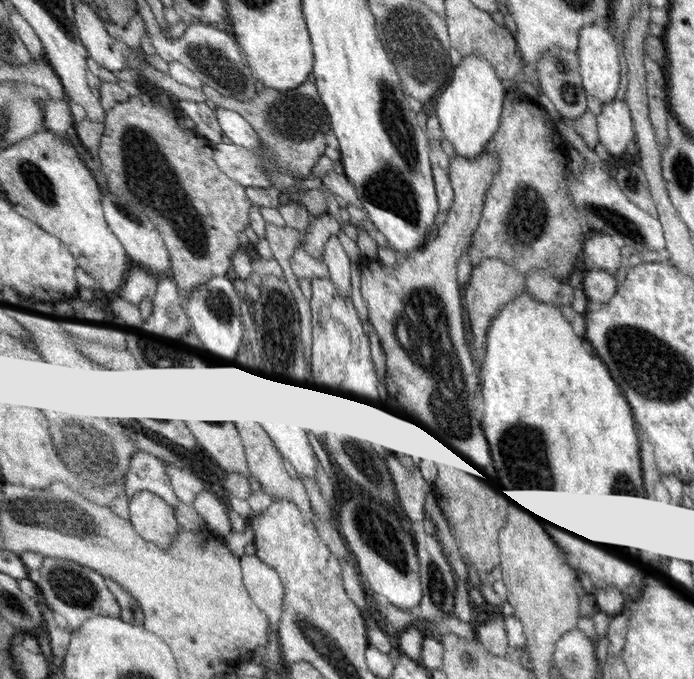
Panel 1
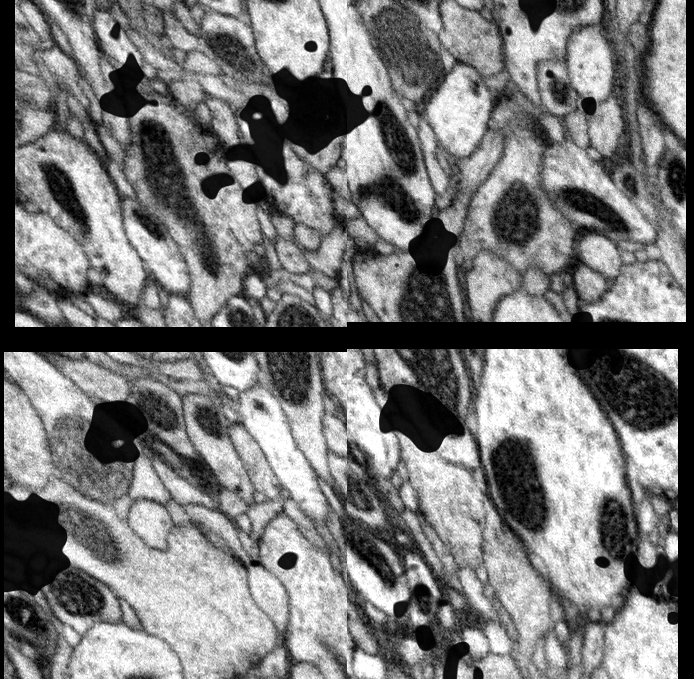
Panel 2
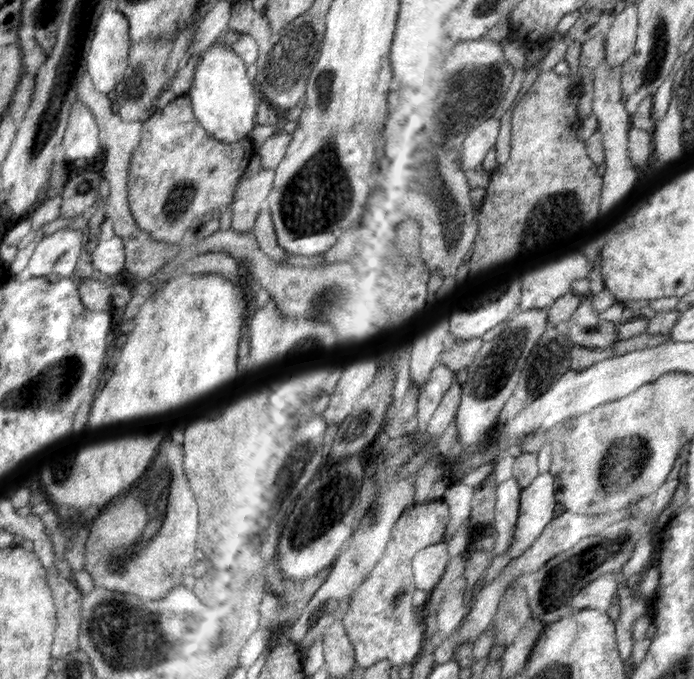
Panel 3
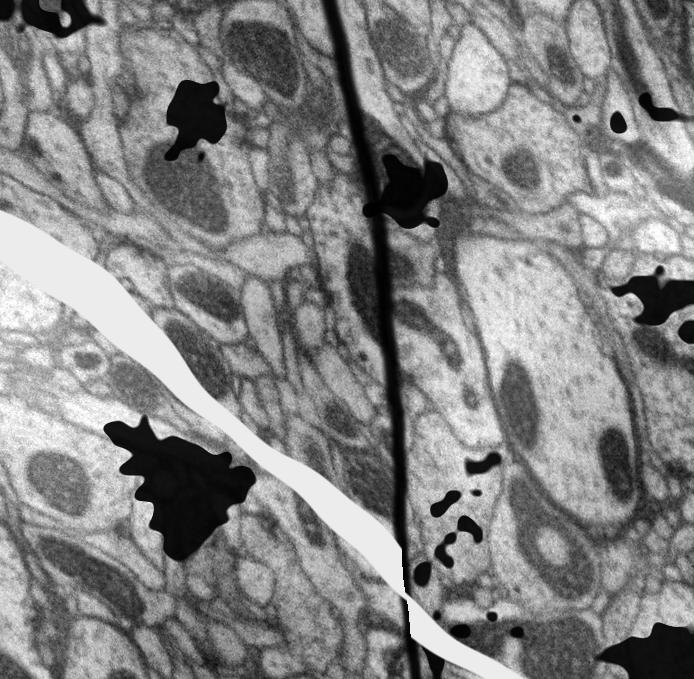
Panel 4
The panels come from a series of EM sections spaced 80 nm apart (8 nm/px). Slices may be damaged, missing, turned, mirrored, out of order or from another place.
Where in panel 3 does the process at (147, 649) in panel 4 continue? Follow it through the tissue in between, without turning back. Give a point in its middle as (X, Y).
(512, 660)

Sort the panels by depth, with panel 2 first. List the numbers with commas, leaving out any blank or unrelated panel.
2, 1, 3, 4

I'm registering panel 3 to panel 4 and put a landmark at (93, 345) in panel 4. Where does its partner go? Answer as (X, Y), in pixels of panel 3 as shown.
(582, 314)

